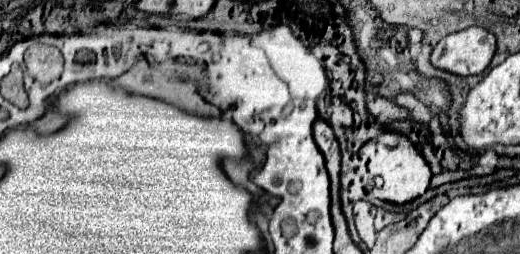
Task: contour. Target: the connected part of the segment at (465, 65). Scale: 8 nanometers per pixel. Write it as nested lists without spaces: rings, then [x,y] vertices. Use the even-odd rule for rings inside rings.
[[[467,27],[443,37],[433,53],[431,63],[455,75],[483,73],[497,51],[497,37],[483,27]]]

